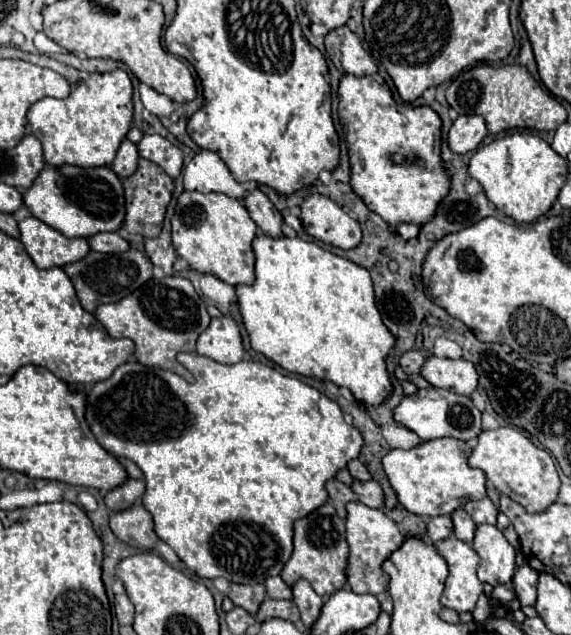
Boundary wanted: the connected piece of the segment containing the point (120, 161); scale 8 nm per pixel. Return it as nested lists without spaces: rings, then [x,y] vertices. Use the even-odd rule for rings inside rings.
[[[125,139],[111,163],[113,171],[125,179],[125,177],[131,177],[135,171],[137,171],[137,161],[139,161],[139,153],[137,153],[137,145],[131,143],[129,139]]]

